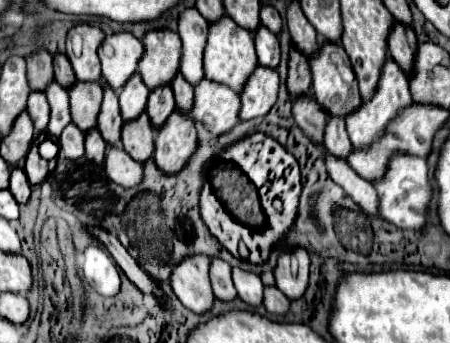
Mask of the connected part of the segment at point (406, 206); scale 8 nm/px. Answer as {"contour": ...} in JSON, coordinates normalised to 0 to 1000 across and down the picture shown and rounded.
{"contour":[[[876,452],[867,464],[853,522],[831,534],[831,551],[844,569],[844,615],[858,644],[876,650],[889,668],[916,668],[916,673],[938,673],[947,662],[964,545],[951,522],[951,481],[942,464],[916,452]]]}

